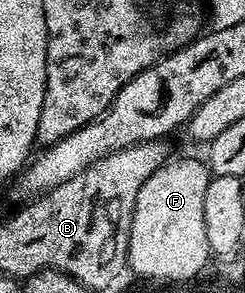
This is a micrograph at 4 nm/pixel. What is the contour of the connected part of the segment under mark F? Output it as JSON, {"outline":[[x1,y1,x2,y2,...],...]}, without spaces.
{"outline":[[169,159,167,163,154,170,153,174,145,179,144,184,137,193,140,195,140,204,136,207,134,216,133,232,133,260,132,265,140,268,141,274,151,274,152,276,188,276,189,270,195,270,200,260,208,260,204,257,206,247,206,222,202,214,202,201,206,198,206,186,210,179,210,169,203,159,200,160,175,160]]}

